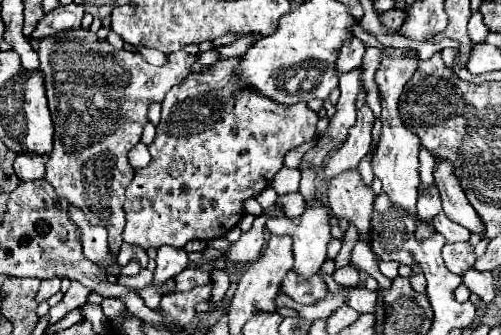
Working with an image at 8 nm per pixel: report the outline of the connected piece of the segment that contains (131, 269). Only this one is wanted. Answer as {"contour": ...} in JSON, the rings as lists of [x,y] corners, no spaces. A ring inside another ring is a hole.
{"contour":[[[70,206],[70,218],[80,228],[82,248],[84,248],[84,256],[88,260],[104,266],[104,270],[112,276],[136,276],[140,272],[136,262],[130,262],[126,266],[118,266],[116,256],[110,254],[110,246],[106,242],[108,230],[104,226],[92,226],[76,206]]]}

